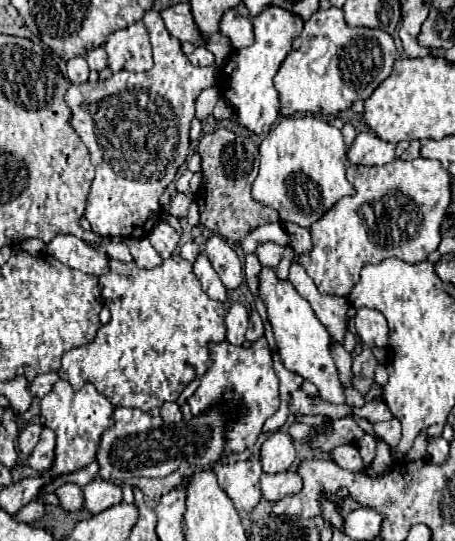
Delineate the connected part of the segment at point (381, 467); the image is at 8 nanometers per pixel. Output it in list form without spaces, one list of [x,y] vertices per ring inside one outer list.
[[[379,438],[377,440],[377,456],[375,456],[375,466],[371,466],[371,470],[365,470],[367,476],[377,476],[377,474],[385,474],[387,470],[391,470],[393,466],[393,458],[391,458],[391,446]]]

